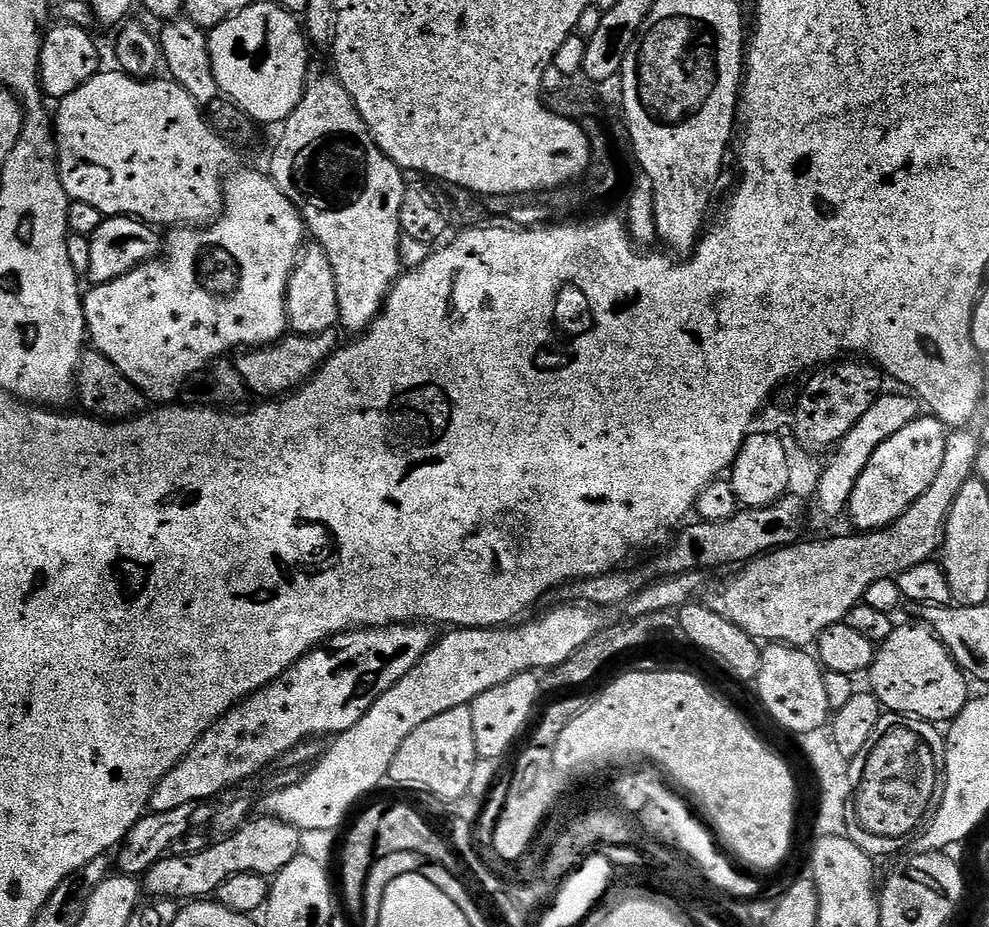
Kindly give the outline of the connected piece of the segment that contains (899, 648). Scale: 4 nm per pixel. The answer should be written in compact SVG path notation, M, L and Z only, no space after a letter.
M920 622L915 623L904 624L901 628L900 625L893 627L890 638L886 638L886 642L877 647L876 657L870 669L870 677L872 676L870 691L873 696L878 698L881 709L900 716L927 720L930 724L940 726L944 724L943 720L945 722L953 721L967 706L970 701L970 694L968 694L970 680L954 662L954 658L946 650L943 642L932 633L931 628Z

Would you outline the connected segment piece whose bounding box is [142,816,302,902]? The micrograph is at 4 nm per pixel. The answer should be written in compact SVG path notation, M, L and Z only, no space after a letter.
M271 817L249 819L238 832L225 836L219 842L209 843L206 850L193 856L173 856L171 854L159 860L149 872L142 877L142 888L152 898L160 900L177 900L180 902L196 902L201 898L211 897L226 882L226 878L234 878L234 874L253 872L259 876L273 877L286 865L301 855L300 840L302 834L294 826Z

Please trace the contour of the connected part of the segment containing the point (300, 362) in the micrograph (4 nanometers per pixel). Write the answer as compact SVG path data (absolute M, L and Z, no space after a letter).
M336 328L313 336L285 335L274 344L255 350L244 350L235 357L234 366L248 387L249 393L256 398L283 398L307 384L321 366L332 357L338 347Z

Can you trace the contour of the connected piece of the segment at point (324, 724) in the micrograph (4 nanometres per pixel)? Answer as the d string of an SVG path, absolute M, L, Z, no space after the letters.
M390 624L387 628L343 632L340 636L332 637L330 646L313 648L277 680L253 696L248 696L241 704L230 709L217 724L212 724L210 730L206 730L201 740L180 759L178 766L174 766L174 770L170 770L170 774L158 782L152 795L151 811L178 810L178 806L211 801L211 796L258 775L275 760L283 761L285 754L304 741L324 736L335 738L350 730L350 726L354 726L354 722L358 722L358 718L362 718L362 714L366 714L366 710L370 710L370 706L374 706L374 702L378 702L378 698L382 698L382 694L386 694L394 682L401 680L427 654L434 644L434 636L432 638L427 630L420 624Z

